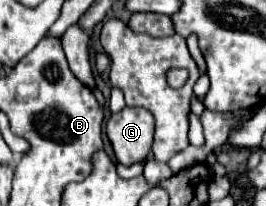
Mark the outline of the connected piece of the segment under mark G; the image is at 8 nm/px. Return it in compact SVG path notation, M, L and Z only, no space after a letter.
M125 107L111 115L105 133L121 165L143 163L153 143L153 115L145 109Z

